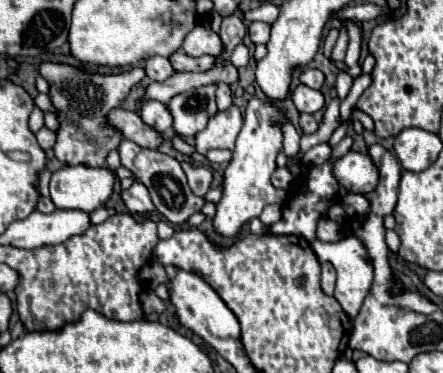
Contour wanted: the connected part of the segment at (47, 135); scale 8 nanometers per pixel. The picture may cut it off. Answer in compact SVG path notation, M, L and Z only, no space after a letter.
M41 128L39 132L37 132L37 142L39 142L39 146L43 148L43 150L49 150L49 148L53 148L55 146L55 132L51 132L49 128Z

